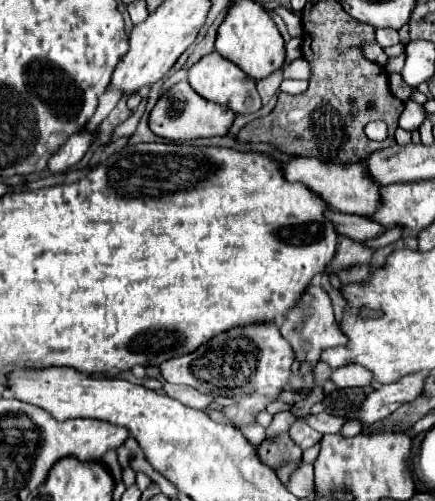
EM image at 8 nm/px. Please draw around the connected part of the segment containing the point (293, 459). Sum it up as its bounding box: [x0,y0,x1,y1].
[257,433,303,469]

